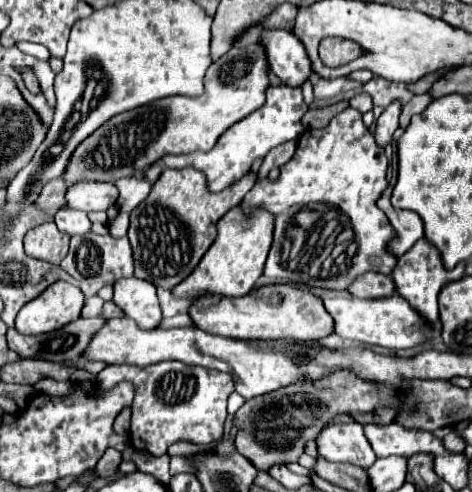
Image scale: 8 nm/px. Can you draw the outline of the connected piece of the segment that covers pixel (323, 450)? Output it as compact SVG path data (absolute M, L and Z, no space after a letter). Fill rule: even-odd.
M356 421L332 423L316 437L318 453L332 463L352 463L368 469L374 463L374 451L364 435L364 427Z

